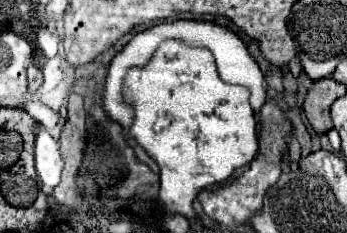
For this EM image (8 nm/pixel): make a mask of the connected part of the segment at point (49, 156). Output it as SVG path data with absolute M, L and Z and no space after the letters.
M35 124L35 166L43 184L43 192L51 194L53 188L59 184L63 160L57 140L41 124Z

